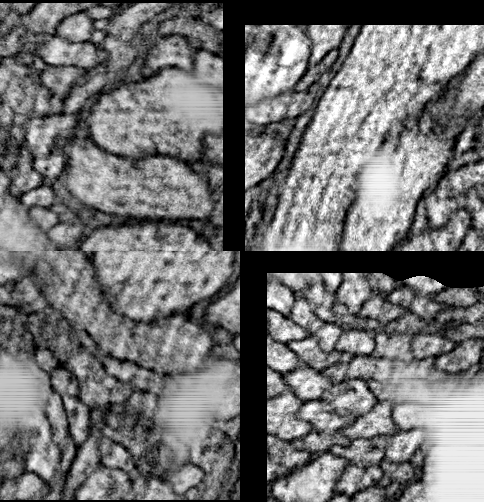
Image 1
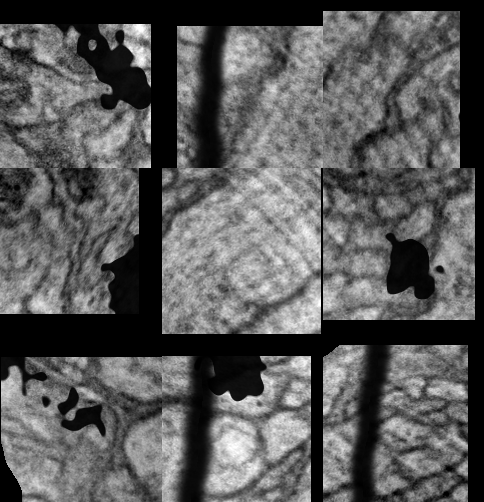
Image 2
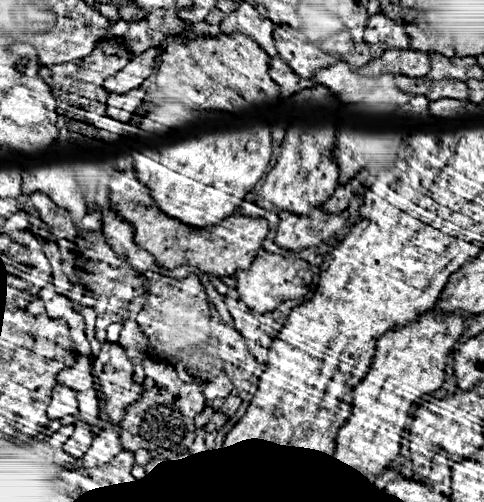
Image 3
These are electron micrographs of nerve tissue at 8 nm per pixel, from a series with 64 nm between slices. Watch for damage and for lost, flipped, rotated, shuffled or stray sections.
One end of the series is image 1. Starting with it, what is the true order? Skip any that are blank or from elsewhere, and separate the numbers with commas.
1, 2, 3

